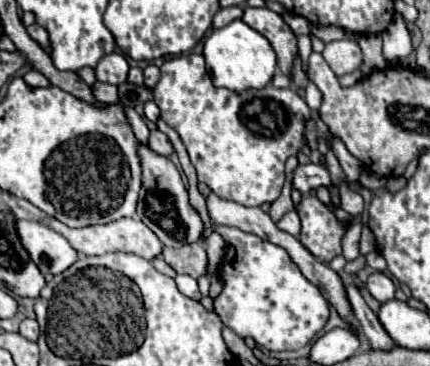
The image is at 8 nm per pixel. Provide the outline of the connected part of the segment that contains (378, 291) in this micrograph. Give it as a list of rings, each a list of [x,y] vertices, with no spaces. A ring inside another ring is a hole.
[[[375,271],[373,275],[369,275],[369,279],[367,279],[365,285],[367,285],[369,293],[371,293],[379,303],[385,303],[385,301],[389,301],[389,299],[395,297],[395,283],[393,283],[393,279],[391,279],[389,275],[385,275],[385,273]]]

